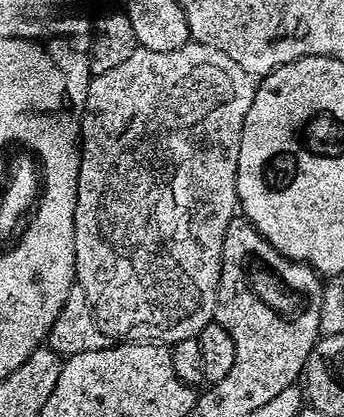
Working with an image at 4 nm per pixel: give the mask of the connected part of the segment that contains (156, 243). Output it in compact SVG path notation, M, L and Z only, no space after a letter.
M190 41L178 49L170 49L170 53L154 53L137 49L126 57L126 61L121 61L119 65L114 65L114 69L106 69L106 73L92 75L88 80L88 89L84 93L82 100L82 110L78 115L78 150L80 152L80 164L76 174L76 204L74 205L74 261L76 262L76 283L86 293L86 301L92 310L92 319L96 322L96 328L110 341L127 341L129 343L158 343L161 345L171 345L178 341L194 339L200 334L201 329L207 323L213 322L216 314L216 290L220 280L220 270L222 269L222 245L226 237L226 229L232 222L238 211L238 200L236 197L236 166L238 165L238 149L242 141L242 129L246 121L246 113L250 113L252 98L256 92L253 76L248 75L226 53L214 49L208 45L202 45L195 41Z

